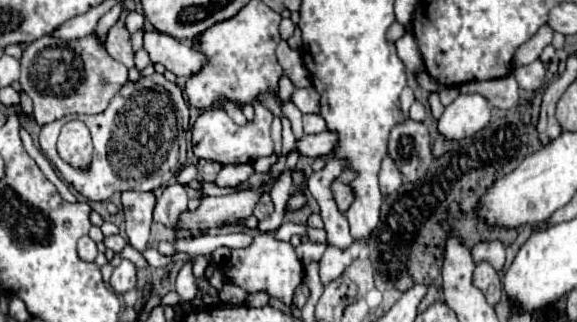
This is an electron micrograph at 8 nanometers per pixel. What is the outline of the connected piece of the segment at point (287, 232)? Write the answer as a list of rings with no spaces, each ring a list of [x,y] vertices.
[[[284,222],[275,233],[276,239],[280,241],[289,241],[289,239],[294,235],[294,232],[300,232],[304,237],[307,236],[307,226],[297,225],[292,222]]]

